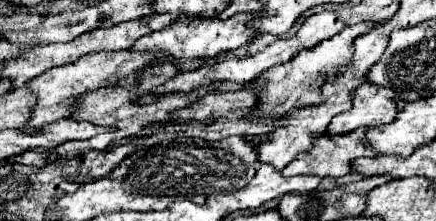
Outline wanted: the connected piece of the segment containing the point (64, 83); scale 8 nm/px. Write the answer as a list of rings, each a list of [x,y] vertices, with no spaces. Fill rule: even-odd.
[[[110,51],[110,53],[92,53],[80,57],[72,65],[62,65],[62,67],[52,67],[38,75],[36,79],[30,79],[28,89],[36,95],[38,103],[30,113],[30,125],[32,127],[44,127],[48,123],[54,123],[58,119],[64,119],[70,111],[70,101],[76,101],[80,95],[86,91],[94,91],[100,87],[110,87],[118,79],[126,77],[130,71],[136,71],[144,67],[152,57],[148,53],[138,53],[138,51]]]

